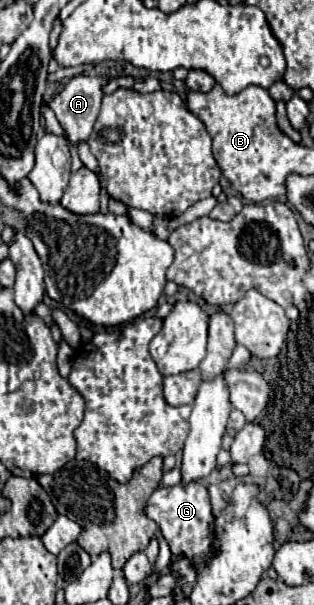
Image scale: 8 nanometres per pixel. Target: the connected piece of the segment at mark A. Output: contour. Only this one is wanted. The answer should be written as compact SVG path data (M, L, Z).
M75 76L49 104L71 144L79 144L89 138L99 116L103 86L109 82L111 78L103 76Z

